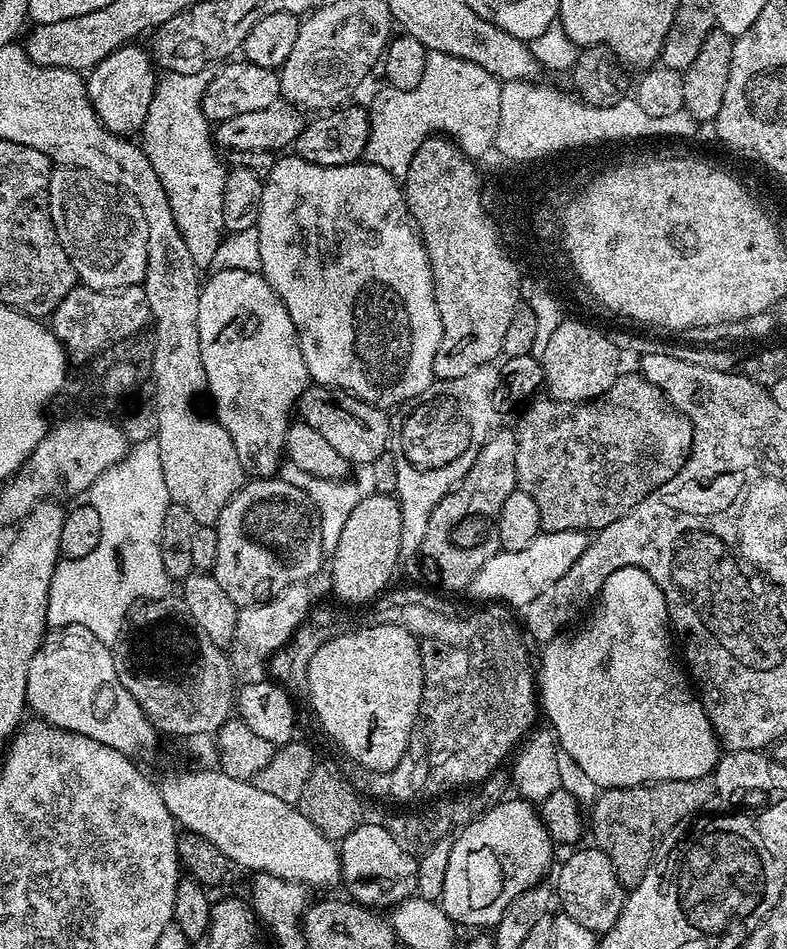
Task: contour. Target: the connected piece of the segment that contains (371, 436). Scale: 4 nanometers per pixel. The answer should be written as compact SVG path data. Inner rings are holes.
M309 386L300 396L298 416L314 426L318 434L322 434L322 438L326 438L326 442L330 442L330 446L334 446L334 450L338 450L338 454L348 460L349 465L372 464L384 451L389 451L394 431L389 413L339 388Z

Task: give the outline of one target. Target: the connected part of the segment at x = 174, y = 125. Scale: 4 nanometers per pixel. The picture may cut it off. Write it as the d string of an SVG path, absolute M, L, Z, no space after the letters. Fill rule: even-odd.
M208 65L194 74L165 73L157 81L146 121L138 133L143 152L158 163L160 181L170 199L171 212L179 223L190 256L200 270L211 267L214 251L226 230L222 208L228 170L216 154L212 124L202 110L203 95L217 71L215 65Z

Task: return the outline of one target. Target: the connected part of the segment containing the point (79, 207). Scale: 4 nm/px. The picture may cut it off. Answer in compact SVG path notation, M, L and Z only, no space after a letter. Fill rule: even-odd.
M56 166L53 167L50 186L48 187L48 213L52 219L54 230L58 234L58 242L62 242L62 250L66 250L66 254L76 271L79 283L83 287L102 290L103 292L115 292L118 288L129 288L135 284L143 285L144 276L146 275L146 238L148 237L146 234L146 218L142 214L142 206L138 206L138 202L130 194L126 194L115 184L104 183L101 177L90 174L81 168Z

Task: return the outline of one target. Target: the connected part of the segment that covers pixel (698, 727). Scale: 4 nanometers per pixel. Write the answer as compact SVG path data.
M641 568L614 570L614 574L610 574L610 578L606 578L591 612L592 617L589 618L588 625L578 629L576 636L561 634L555 636L553 640L547 641L543 645L544 653L540 656L540 664L538 660L538 700L542 705L543 715L545 712L549 722L552 723L548 724L555 735L556 743L570 754L570 757L574 758L579 766L582 766L583 771L600 790L633 788L639 784L654 784L657 780L689 780L690 778L712 776L716 762L722 755L720 741L717 740L714 730L710 726L710 718L690 683L689 673L682 667L677 653L676 656L672 653L674 636L670 631L666 598L662 594L662 590L658 590L658 582L654 582L654 578L650 578L650 574L646 574L646 570Z

